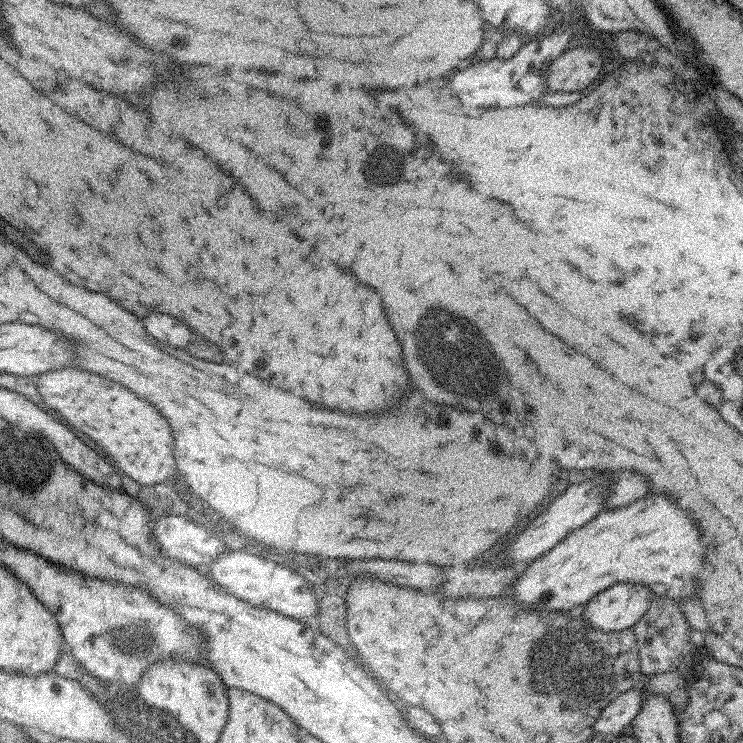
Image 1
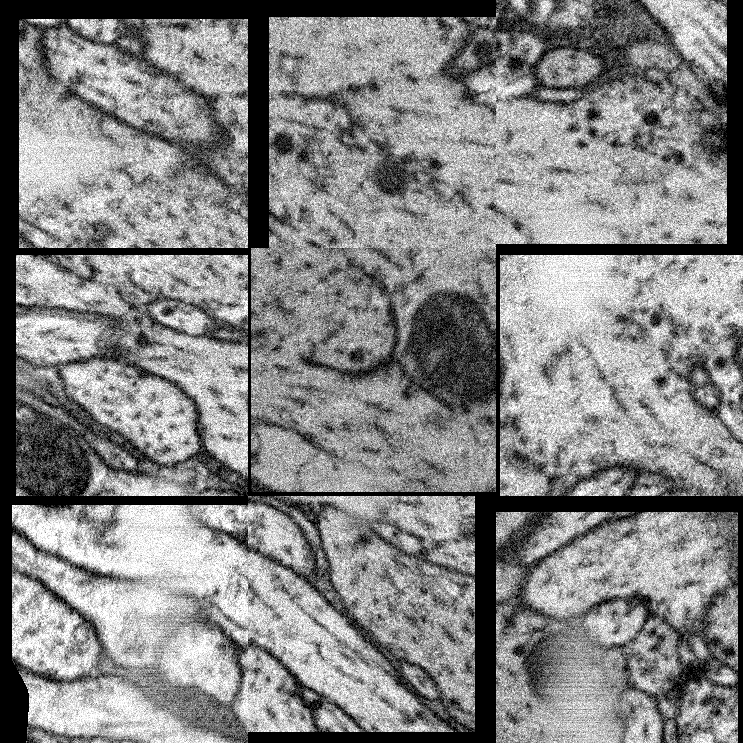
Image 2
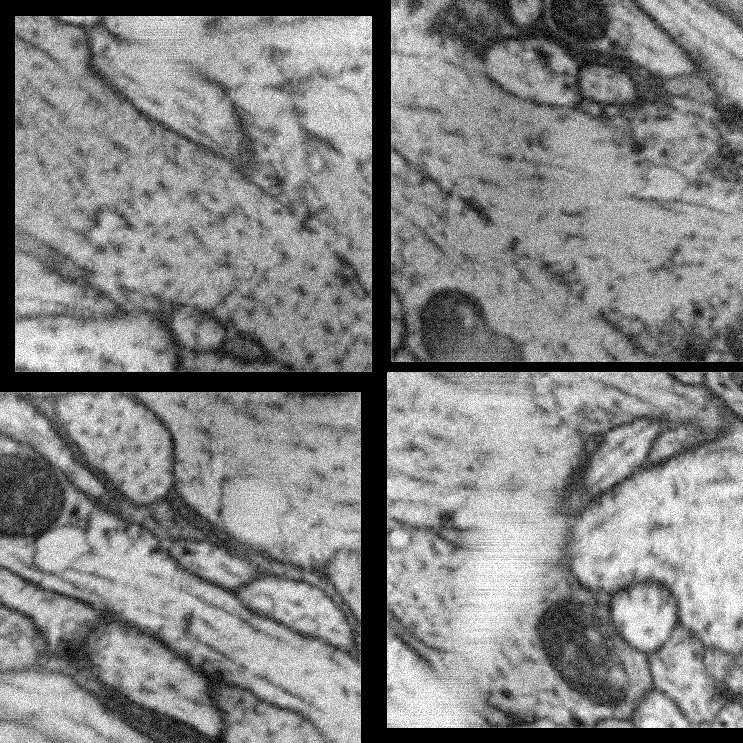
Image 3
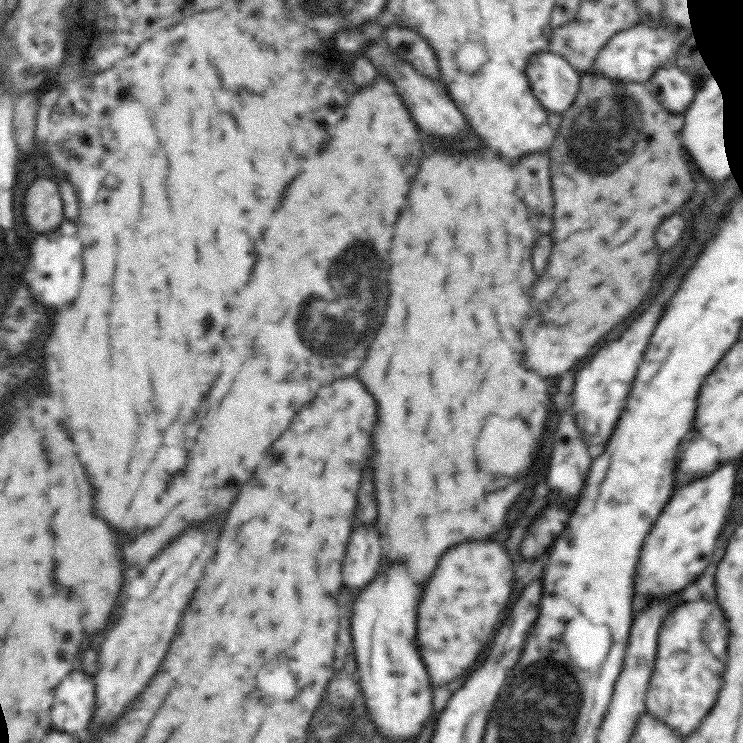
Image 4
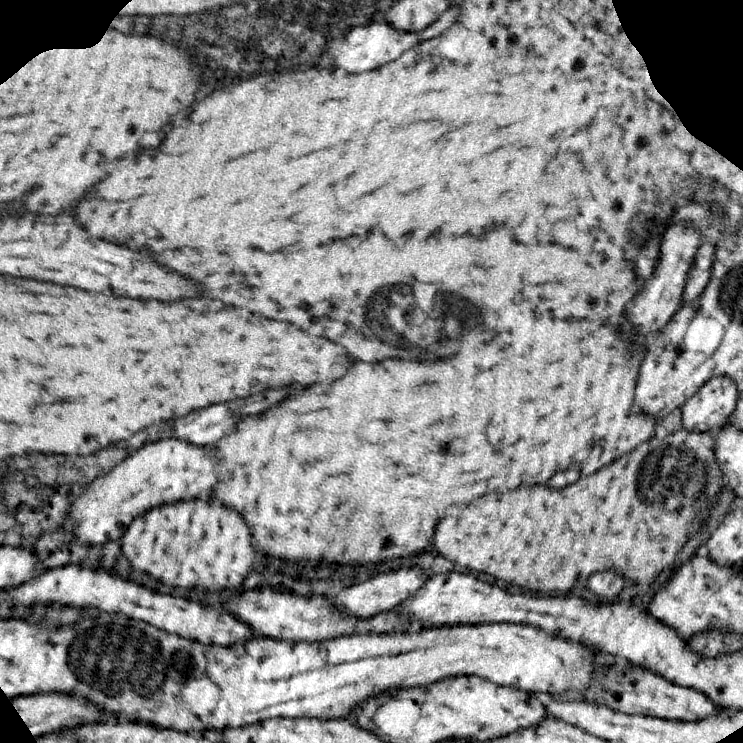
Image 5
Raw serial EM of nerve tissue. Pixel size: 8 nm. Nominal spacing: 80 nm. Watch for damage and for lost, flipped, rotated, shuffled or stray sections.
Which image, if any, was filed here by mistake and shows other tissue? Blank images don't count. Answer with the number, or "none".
none

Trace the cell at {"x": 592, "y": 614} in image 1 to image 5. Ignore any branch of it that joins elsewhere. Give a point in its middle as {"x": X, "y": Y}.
{"x": 708, "y": 409}

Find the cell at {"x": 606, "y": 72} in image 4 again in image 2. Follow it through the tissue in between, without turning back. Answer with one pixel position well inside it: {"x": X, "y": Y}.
{"x": 642, "y": 726}

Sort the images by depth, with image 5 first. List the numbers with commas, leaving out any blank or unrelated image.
5, 4, 3, 2, 1

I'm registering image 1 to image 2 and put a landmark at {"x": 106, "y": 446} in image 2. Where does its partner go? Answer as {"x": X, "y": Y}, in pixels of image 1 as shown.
{"x": 82, "y": 449}

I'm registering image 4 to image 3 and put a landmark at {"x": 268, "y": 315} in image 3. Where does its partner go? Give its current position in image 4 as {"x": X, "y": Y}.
{"x": 331, "y": 508}

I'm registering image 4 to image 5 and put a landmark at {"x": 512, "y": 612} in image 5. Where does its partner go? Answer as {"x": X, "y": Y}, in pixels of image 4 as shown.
{"x": 650, "y": 324}

